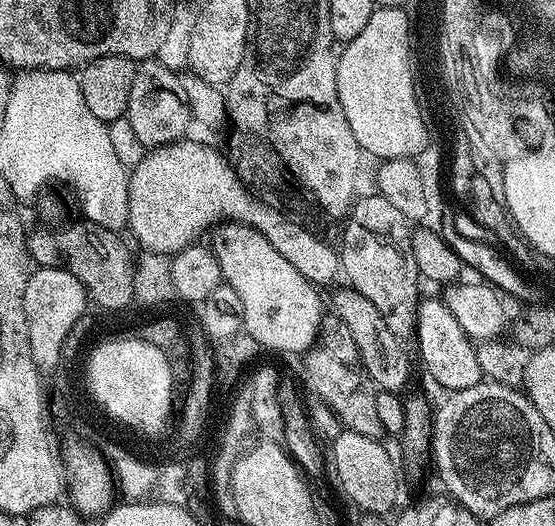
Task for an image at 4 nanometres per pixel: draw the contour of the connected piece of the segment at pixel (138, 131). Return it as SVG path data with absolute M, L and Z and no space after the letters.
M154 58L152 60L142 60L138 63L135 70L135 79L131 81L131 98L127 102L127 110L125 111L134 138L142 144L142 149L145 150L162 148L165 144L173 144L188 133L185 131L188 130L189 124L191 125L187 90L183 90L181 77L176 71L173 73L167 65L160 64L159 61L160 59Z

